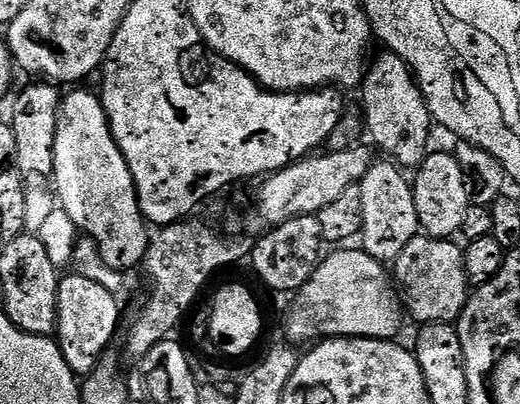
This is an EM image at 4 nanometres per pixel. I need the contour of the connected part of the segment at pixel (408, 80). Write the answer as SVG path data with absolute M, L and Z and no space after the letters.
M381 52L382 54L372 59L371 65L365 71L365 81L359 87L361 102L365 105L363 109L363 126L373 137L372 145L378 150L381 149L382 155L388 156L396 165L402 168L416 168L427 154L428 134L435 125L432 114L429 113L423 92L417 87L417 80L413 77L413 71L403 59L397 54Z

